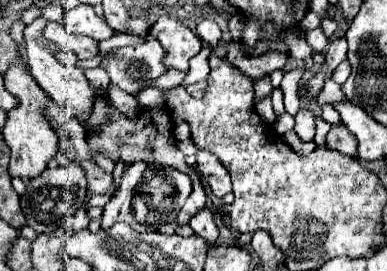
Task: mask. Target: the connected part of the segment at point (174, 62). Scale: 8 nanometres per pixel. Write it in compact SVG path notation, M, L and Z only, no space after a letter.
M160 17L152 29L150 35L156 37L166 53L164 57L164 67L188 71L188 61L200 53L202 43L192 33L184 23L170 19L170 17Z

